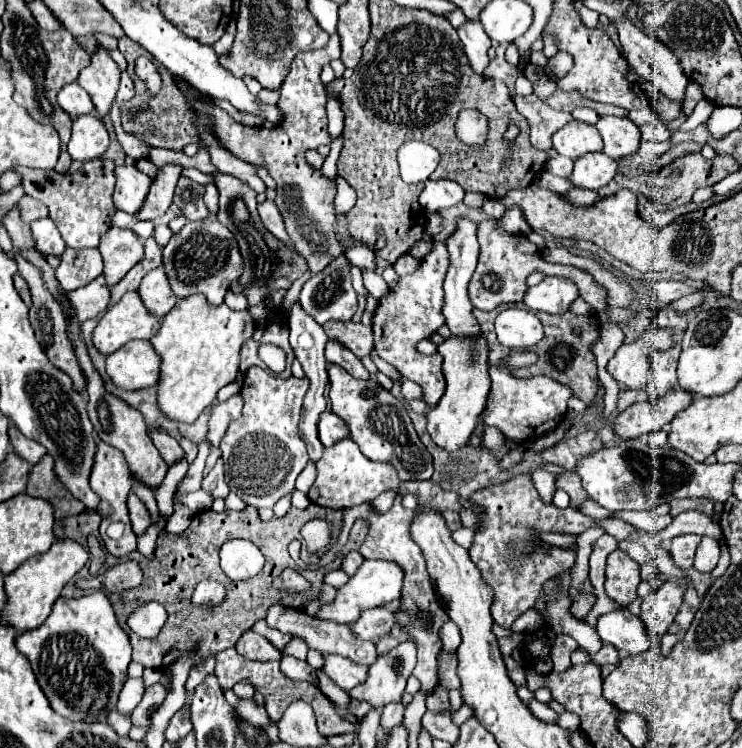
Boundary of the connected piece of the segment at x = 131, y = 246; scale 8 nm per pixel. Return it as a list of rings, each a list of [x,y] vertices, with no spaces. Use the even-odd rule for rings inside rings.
[[[110,227],[98,245],[104,257],[104,275],[108,287],[116,285],[144,255],[144,245],[132,229]]]

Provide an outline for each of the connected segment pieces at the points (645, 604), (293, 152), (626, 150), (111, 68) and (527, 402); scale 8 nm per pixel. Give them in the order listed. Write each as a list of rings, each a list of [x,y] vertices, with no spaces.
[[[666,581],[662,587],[658,587],[654,593],[650,591],[642,601],[642,615],[650,637],[660,637],[668,631],[668,627],[674,623],[676,613],[680,611],[680,605],[684,601],[688,581]]]
[[[336,33],[330,37],[326,47],[296,55],[282,85],[282,97],[278,99],[280,109],[286,113],[286,121],[282,121],[276,129],[246,127],[242,123],[236,123],[219,107],[209,106],[201,101],[194,103],[200,113],[207,113],[212,117],[212,131],[216,133],[216,141],[220,141],[224,149],[228,149],[242,161],[268,169],[268,173],[276,181],[276,207],[280,209],[286,231],[292,237],[296,251],[308,261],[308,267],[314,275],[320,273],[332,259],[342,255],[342,245],[336,237],[336,181],[326,179],[320,169],[312,169],[304,159],[306,149],[330,143],[330,135],[326,129],[326,93],[320,81],[320,71],[336,57],[340,57],[340,37]]]
[[[600,117],[596,123],[602,139],[604,139],[604,153],[618,161],[638,149],[640,143],[640,129],[628,121],[626,117]]]
[[[98,47],[92,55],[92,61],[86,69],[82,69],[78,83],[88,91],[92,97],[92,103],[98,111],[98,117],[104,117],[114,101],[114,95],[118,91],[120,81],[120,69],[116,61],[110,57],[110,53],[102,47]]]
[[[512,351],[500,365],[490,367],[492,389],[488,397],[488,417],[484,417],[484,421],[498,427],[504,437],[518,441],[536,439],[546,431],[554,429],[560,417],[566,413],[566,401],[572,397],[572,391],[568,387],[558,385],[548,377],[518,379],[512,375],[513,369],[529,366],[537,360],[538,356],[532,351]]]

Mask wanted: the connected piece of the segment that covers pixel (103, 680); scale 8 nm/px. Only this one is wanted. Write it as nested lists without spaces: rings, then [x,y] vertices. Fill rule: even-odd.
[[[102,591],[78,599],[58,597],[48,619],[30,631],[24,631],[16,637],[16,647],[24,653],[32,665],[32,671],[38,679],[38,685],[46,693],[52,709],[72,721],[106,721],[106,715],[116,707],[118,693],[126,681],[126,669],[132,661],[132,647],[128,633],[120,627],[114,609],[108,597]]]

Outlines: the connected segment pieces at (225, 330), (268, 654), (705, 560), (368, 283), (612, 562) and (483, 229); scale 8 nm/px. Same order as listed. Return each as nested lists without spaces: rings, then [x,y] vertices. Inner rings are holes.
[[[192,295],[162,319],[160,331],[150,339],[152,347],[160,353],[160,381],[158,381],[158,405],[176,421],[192,423],[198,415],[210,407],[216,393],[234,381],[240,363],[240,347],[252,337],[256,323],[250,311],[232,311],[226,303],[208,305],[204,297]]]
[[[246,631],[238,643],[236,643],[236,651],[252,661],[274,661],[280,659],[280,651],[262,635],[256,635],[254,631]]]
[[[702,537],[698,549],[696,549],[696,559],[694,559],[694,569],[698,571],[712,571],[722,555],[722,543],[724,537],[712,539],[712,537]]]
[[[362,269],[361,273],[364,286],[373,297],[380,300],[388,292],[388,286],[382,276],[368,269]]]
[[[622,549],[608,555],[606,561],[606,593],[618,603],[630,605],[636,599],[636,587],[640,583],[640,565],[630,559]]]
[[[486,219],[480,223],[478,229],[478,243],[480,243],[480,257],[478,257],[478,267],[472,275],[472,281],[468,285],[468,295],[472,299],[472,305],[482,309],[482,311],[492,311],[502,303],[514,303],[514,301],[522,301],[528,285],[526,285],[526,277],[534,271],[540,269],[542,273],[550,276],[570,277],[570,280],[576,283],[579,296],[589,303],[596,312],[607,308],[606,290],[599,286],[593,277],[572,266],[551,264],[544,259],[540,259],[538,247],[528,243],[524,235],[512,235],[512,233],[504,233],[504,229],[500,229],[498,219]]]

